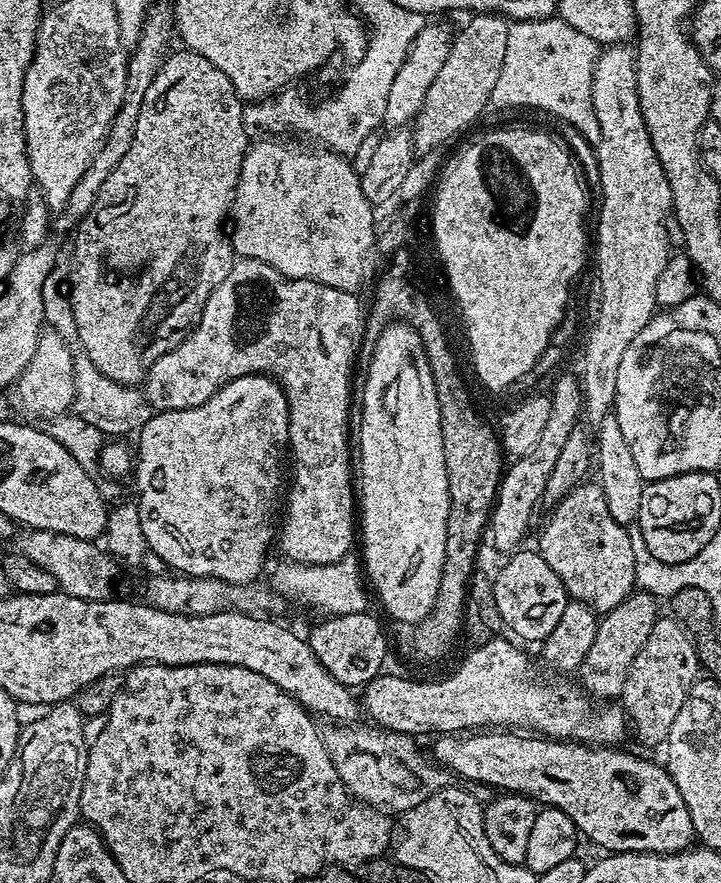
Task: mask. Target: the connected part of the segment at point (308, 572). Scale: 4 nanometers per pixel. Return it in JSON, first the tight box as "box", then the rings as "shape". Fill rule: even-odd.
{"box":[272,554,368,616],"shape":[[[349,554],[333,564],[298,564],[283,562],[272,572],[272,584],[277,597],[285,596],[304,608],[317,608],[320,614],[340,616],[368,612],[368,596],[364,593],[366,580],[362,575],[362,564],[355,555]]]}

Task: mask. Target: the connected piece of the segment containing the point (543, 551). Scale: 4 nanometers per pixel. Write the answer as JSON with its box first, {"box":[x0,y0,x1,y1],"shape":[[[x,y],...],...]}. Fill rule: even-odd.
{"box":[538,483,637,613],"shape":[[[599,483],[579,484],[568,496],[563,496],[551,509],[548,521],[540,532],[538,551],[550,570],[562,578],[562,586],[569,597],[581,600],[596,613],[614,610],[637,587],[636,548],[625,525],[610,518],[606,510],[606,498]]]}

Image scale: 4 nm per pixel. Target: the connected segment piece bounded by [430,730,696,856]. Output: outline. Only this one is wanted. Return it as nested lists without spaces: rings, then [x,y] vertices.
[[[480,730],[475,734],[440,734],[430,755],[441,768],[448,769],[461,781],[473,780],[487,784],[493,790],[506,794],[527,796],[537,805],[557,808],[570,814],[577,833],[593,840],[608,854],[618,852],[657,852],[665,856],[693,847],[696,840],[694,822],[682,802],[682,793],[674,786],[663,763],[643,760],[632,752],[623,752],[620,746],[589,746],[567,740],[549,740],[536,734],[517,734],[512,730]]]

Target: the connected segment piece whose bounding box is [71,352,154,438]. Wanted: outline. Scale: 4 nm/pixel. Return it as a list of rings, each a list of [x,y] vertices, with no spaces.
[[[83,352],[73,357],[73,372],[75,374],[75,398],[72,401],[73,415],[96,426],[104,436],[118,438],[120,434],[135,433],[153,416],[154,410],[143,393],[134,386],[116,383],[104,374],[88,355]]]

